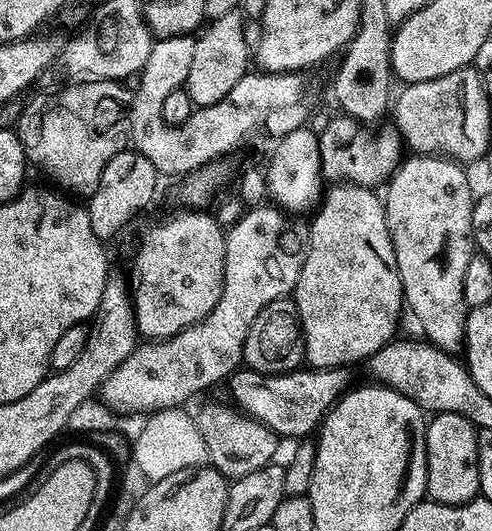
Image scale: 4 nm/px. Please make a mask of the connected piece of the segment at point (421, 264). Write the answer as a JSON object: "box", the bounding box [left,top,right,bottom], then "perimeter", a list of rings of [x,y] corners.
{"box":[384,154,476,353],"perimeter":[[[411,154],[409,157],[403,158],[398,165],[398,170],[390,176],[388,186],[384,191],[384,202],[386,206],[387,225],[391,233],[392,245],[395,247],[396,265],[399,267],[399,277],[402,282],[402,297],[405,306],[410,307],[410,311],[414,314],[427,340],[435,347],[442,351],[454,353],[462,347],[462,338],[464,337],[464,325],[466,324],[467,306],[464,301],[464,277],[468,273],[468,261],[470,256],[475,254],[476,247],[472,242],[472,209],[474,208],[475,192],[470,192],[470,179],[466,176],[467,168],[463,164],[445,158],[440,155],[420,155]]]}

